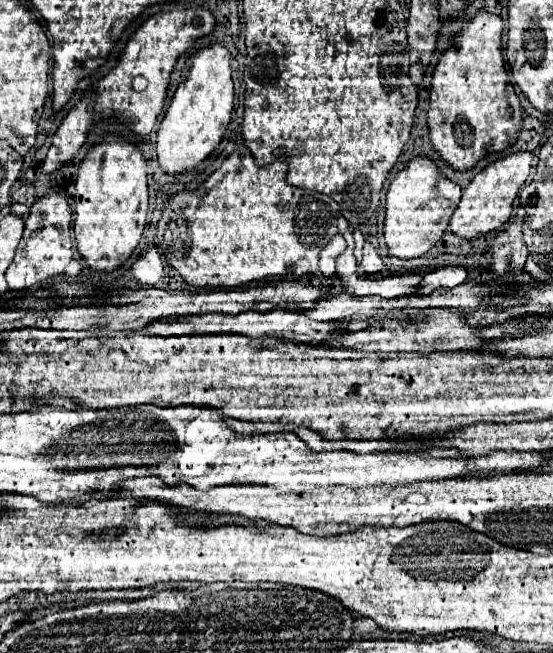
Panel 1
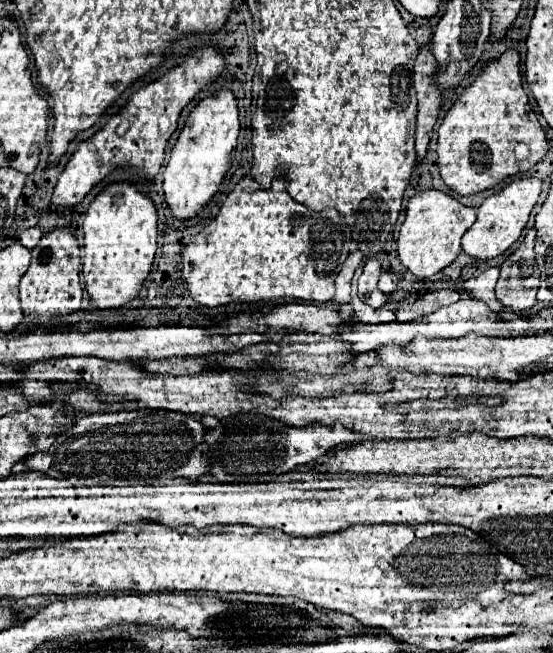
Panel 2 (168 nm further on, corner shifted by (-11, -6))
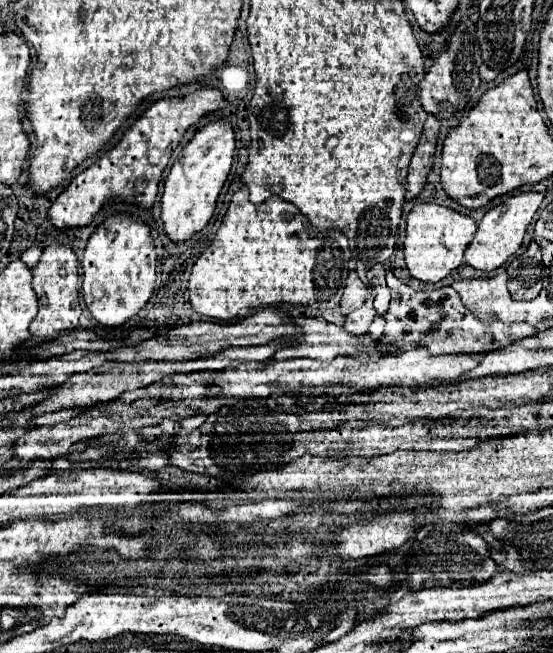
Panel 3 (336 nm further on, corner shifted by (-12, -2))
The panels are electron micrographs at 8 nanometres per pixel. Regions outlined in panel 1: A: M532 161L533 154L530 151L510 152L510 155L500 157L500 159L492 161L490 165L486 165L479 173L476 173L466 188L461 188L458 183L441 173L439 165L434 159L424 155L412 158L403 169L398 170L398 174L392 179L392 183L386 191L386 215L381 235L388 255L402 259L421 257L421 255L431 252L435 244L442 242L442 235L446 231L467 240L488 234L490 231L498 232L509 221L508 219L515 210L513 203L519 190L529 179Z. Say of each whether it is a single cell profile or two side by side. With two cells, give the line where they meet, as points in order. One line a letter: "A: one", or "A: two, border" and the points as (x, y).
A: two, border (463, 188), (458, 204), (448, 221), (448, 230)

